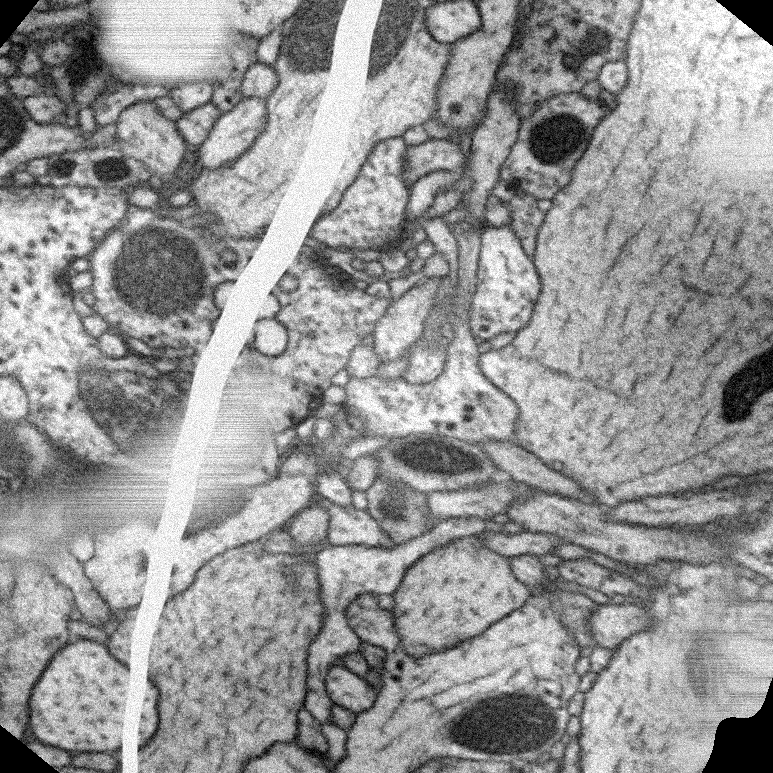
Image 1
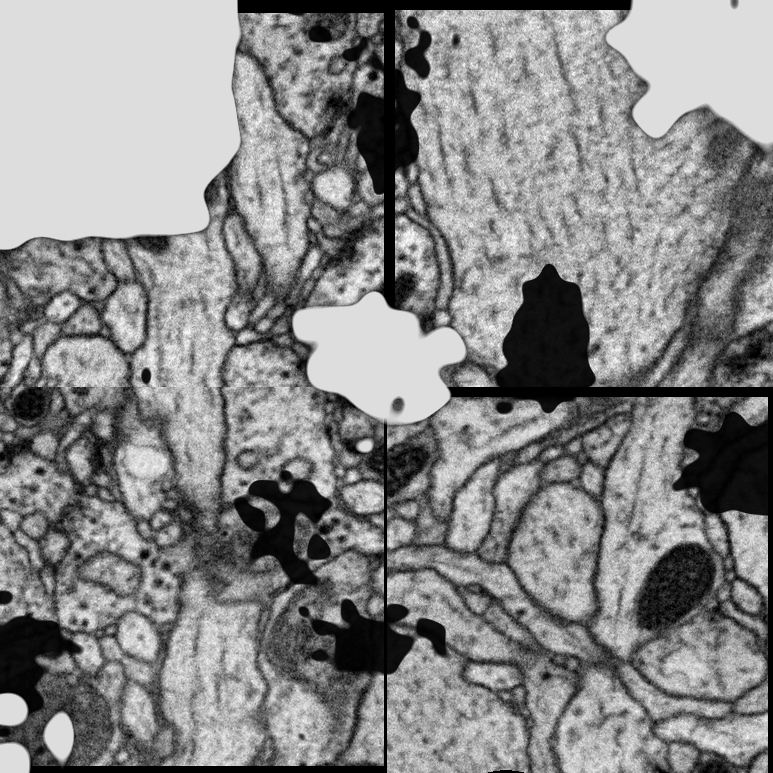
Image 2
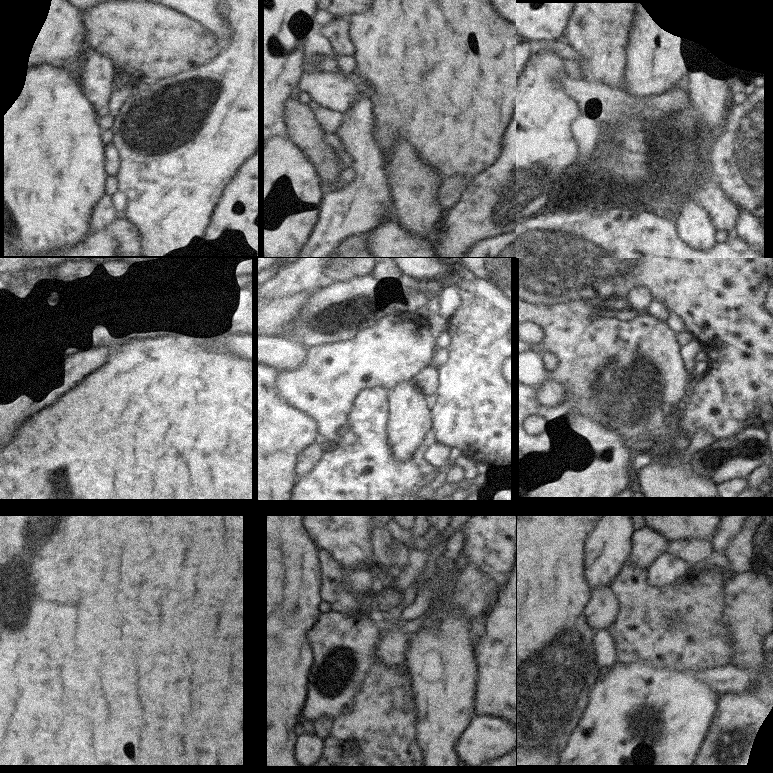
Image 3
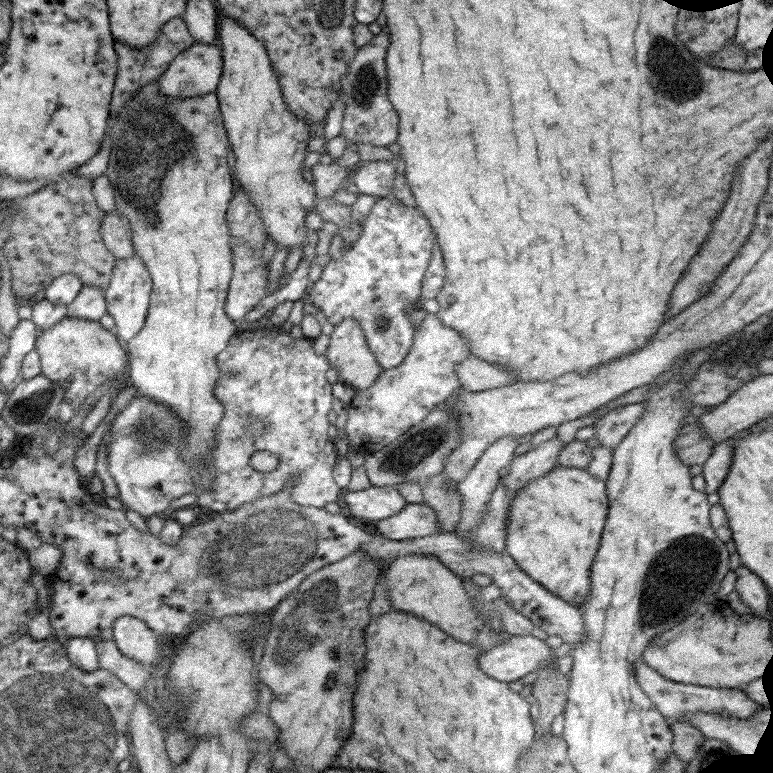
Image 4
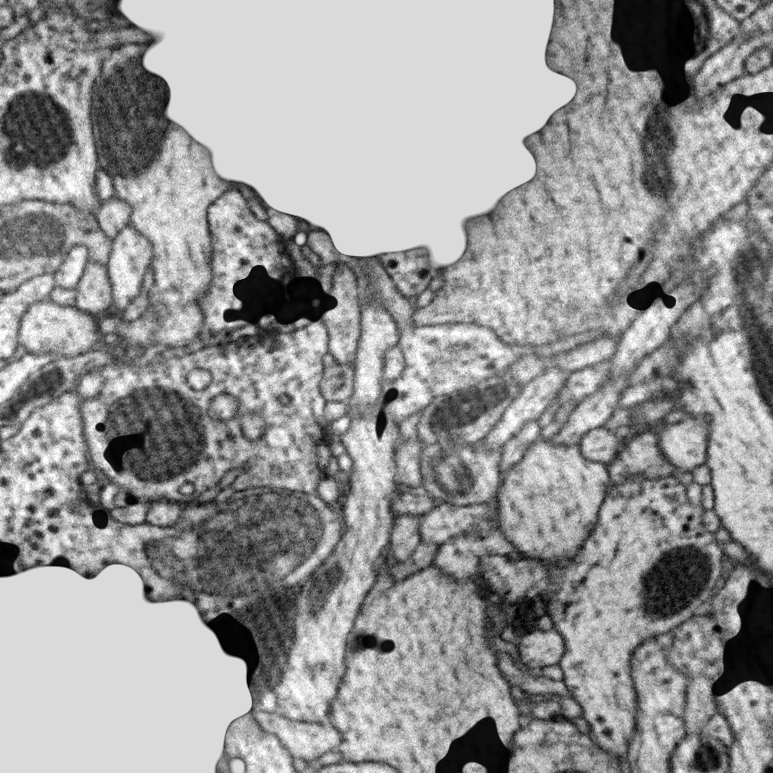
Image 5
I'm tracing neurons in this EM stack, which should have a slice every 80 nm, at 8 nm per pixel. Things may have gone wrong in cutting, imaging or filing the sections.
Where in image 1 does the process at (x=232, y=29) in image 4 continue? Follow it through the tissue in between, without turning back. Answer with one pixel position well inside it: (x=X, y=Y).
(x=461, y=97)

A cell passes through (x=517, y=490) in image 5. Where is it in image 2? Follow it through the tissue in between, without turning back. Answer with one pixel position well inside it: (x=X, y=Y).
(x=555, y=548)

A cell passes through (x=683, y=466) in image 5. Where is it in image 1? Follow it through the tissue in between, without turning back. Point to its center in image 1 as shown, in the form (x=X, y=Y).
(x=612, y=625)

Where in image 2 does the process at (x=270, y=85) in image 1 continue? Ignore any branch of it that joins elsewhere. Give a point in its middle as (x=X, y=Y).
(x=115, y=250)

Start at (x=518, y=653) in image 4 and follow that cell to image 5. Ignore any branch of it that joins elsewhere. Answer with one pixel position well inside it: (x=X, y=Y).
(x=538, y=648)

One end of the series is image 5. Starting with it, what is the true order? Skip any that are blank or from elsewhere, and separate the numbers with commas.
5, 1, 3, 4, 2

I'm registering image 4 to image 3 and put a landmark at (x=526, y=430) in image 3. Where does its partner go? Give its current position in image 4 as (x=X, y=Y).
(x=238, y=366)

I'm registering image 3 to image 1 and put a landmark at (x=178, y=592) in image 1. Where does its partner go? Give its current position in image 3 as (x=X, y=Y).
(x=515, y=115)

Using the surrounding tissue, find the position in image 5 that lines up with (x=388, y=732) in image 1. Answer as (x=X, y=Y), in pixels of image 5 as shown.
(x=593, y=659)

